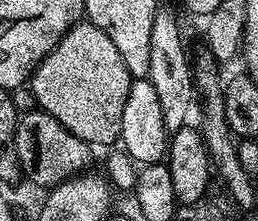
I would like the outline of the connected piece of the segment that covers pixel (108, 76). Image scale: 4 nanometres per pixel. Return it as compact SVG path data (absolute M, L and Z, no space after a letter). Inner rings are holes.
M79 20L37 66L28 85L36 96L38 109L60 120L72 136L80 136L80 140L89 142L94 148L110 148L122 136L124 104L128 100L131 81L112 39L100 32L96 24Z

